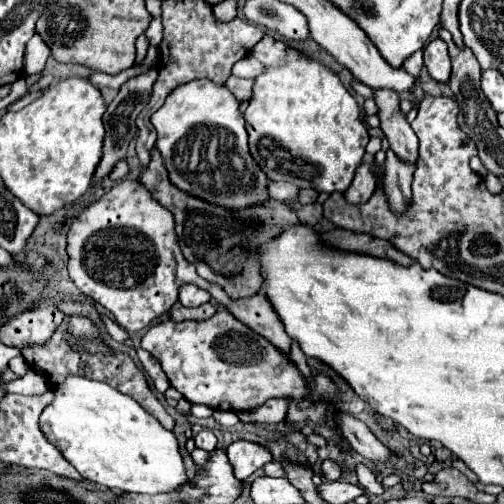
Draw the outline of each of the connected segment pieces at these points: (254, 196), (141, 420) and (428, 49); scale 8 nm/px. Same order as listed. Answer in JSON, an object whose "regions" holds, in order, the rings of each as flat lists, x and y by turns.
{"regions":[[[193,80,183,84,181,88,173,90,165,104,151,116,151,124,157,130,155,146,163,156,169,180,179,190,191,196,199,196,209,204,233,210,251,208,253,204,265,204,271,198,267,192,271,180,261,172,247,148,247,130,243,114,239,112,239,100,225,86,217,86,211,80]],[[67,376,53,388,53,400,43,410,39,426,83,478,101,486,121,492,159,494,187,482,173,432,165,430,131,396,121,394,105,382]],[[435,38,425,46,423,58,425,58,425,68,429,70,429,76,433,80,437,80,437,82,449,80,451,60,449,60,449,54,447,54,447,44,441,38]]]}

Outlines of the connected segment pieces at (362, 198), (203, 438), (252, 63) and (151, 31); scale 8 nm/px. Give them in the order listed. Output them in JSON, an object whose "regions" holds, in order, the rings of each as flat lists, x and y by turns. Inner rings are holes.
{"regions":[[[359,164,359,168,355,170,355,178,353,178,353,184,345,190,345,198,347,202,351,204,361,204,361,202,367,202,371,198,371,194,375,192,375,186,377,186,377,178,373,176,369,164]],[[201,430,199,434,195,434,193,440,195,440,197,448,203,448,207,452,211,452,211,450,217,448,217,438,215,438,215,434,211,430]],[[249,54,245,56,243,60,239,60,235,66,233,66,233,74,235,76,241,76,241,78,255,78,257,74,261,74,263,66]],[[153,18,153,20,151,20,151,24,149,24,149,28,147,28,145,36,147,37,147,40,149,40,149,44,153,44,153,46,159,46,159,42,161,42,161,36,163,36,161,18]]]}

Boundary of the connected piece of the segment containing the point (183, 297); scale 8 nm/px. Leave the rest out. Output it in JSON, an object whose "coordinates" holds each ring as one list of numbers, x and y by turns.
{"coordinates":[[183,284,183,286,179,288,179,302,181,302,183,306,195,308,195,306,201,306,201,304,209,302,209,298,211,298,211,294,209,294,207,290,201,290,201,288,195,286,195,284]]}

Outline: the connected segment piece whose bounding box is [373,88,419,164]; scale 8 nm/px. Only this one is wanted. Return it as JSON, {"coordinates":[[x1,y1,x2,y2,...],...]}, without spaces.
{"coordinates":[[385,88,373,90,373,100,377,104,377,116,381,120,381,130,387,136,391,150,411,164,417,162,419,140,407,122,407,116,399,110,399,94]]}

